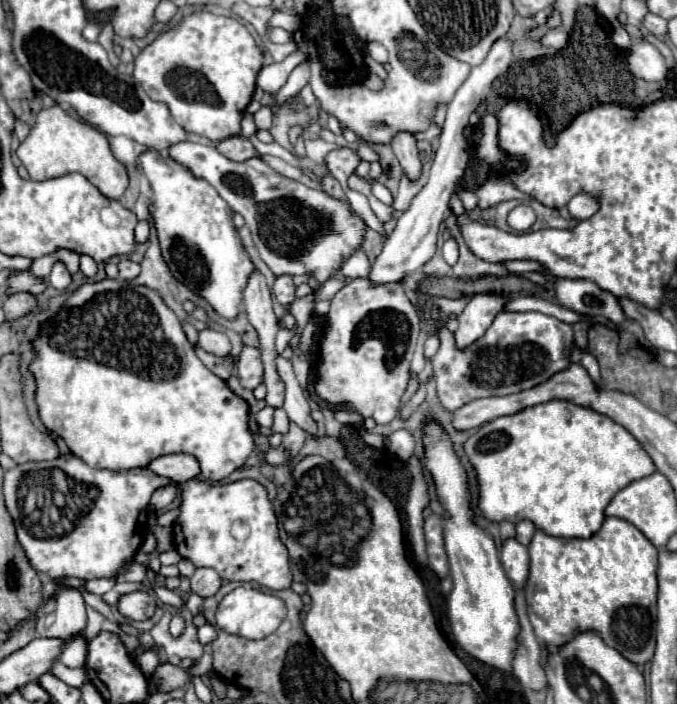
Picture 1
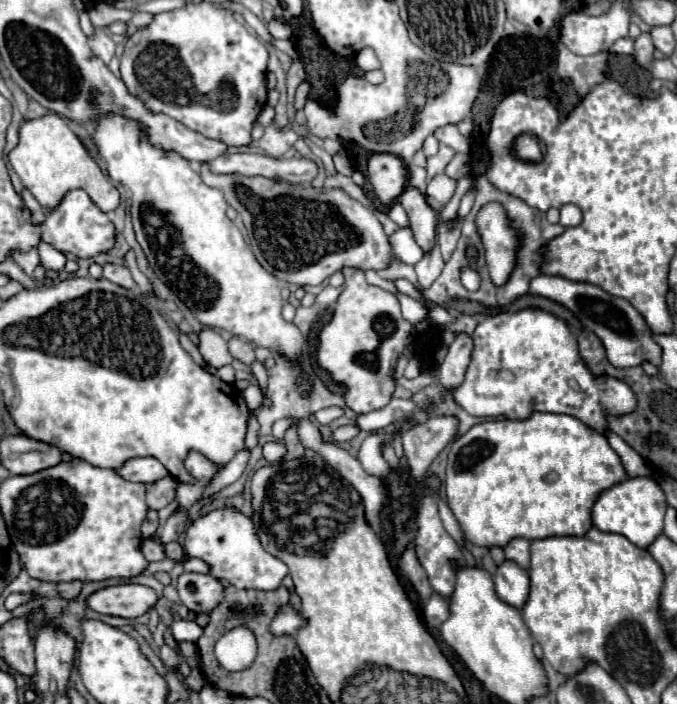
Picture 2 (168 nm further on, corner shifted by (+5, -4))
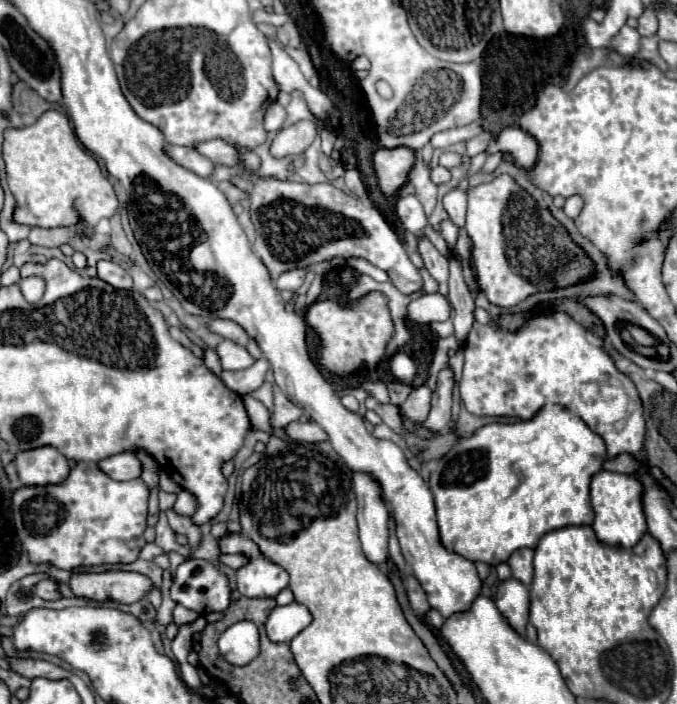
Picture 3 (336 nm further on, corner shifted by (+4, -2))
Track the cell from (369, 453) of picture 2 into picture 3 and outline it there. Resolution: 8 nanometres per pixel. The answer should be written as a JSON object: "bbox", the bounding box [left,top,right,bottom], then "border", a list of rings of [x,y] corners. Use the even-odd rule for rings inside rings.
{"bbox":[401,385,433,423],"border":[[[427,385],[415,387],[411,395],[407,397],[407,401],[401,405],[401,413],[409,417],[413,423],[425,421],[429,415],[429,407],[431,407],[431,395],[433,391]]]}

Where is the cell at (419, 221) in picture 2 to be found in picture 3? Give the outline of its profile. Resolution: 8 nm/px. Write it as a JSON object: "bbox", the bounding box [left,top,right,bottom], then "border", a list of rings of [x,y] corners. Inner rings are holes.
{"bbox":[419,237,449,297],"border":[[[419,237],[419,255],[423,257],[425,269],[431,273],[431,277],[439,283],[439,293],[447,297],[447,279],[449,279],[449,269],[447,269],[447,259],[441,255],[427,237]]]}

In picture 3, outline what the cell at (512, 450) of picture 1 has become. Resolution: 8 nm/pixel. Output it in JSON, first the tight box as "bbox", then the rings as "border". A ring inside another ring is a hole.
{"bbox":[427,407,605,567],"border":[[[545,407],[541,409],[535,419],[531,421],[517,421],[517,423],[491,423],[491,425],[485,425],[481,427],[479,431],[475,431],[471,437],[467,439],[461,439],[457,445],[453,445],[453,449],[443,455],[429,481],[427,481],[427,487],[431,489],[433,497],[435,497],[435,509],[437,509],[437,527],[439,527],[439,539],[443,543],[443,547],[451,553],[457,553],[469,561],[483,561],[491,567],[499,565],[499,563],[505,563],[509,559],[509,555],[517,549],[523,549],[523,547],[531,547],[535,549],[539,539],[553,531],[553,529],[561,529],[561,527],[567,527],[567,525],[591,525],[593,523],[593,509],[591,509],[591,503],[589,503],[589,479],[601,471],[601,465],[605,461],[605,443],[603,439],[593,433],[577,415],[573,415],[571,411],[563,409],[563,407]]]}

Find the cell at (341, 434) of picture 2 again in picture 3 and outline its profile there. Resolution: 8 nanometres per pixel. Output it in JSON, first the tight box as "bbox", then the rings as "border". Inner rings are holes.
{"bbox":[285,421,327,443],"border":[[[295,421],[285,431],[293,441],[299,441],[299,443],[319,443],[327,439],[327,433],[313,421],[307,421],[307,423]]]}

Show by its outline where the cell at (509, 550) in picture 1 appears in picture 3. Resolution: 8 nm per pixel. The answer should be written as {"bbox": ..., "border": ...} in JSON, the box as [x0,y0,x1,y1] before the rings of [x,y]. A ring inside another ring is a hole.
{"bbox":[495,579,529,639],"border":[[[507,579],[507,581],[499,583],[495,597],[497,597],[495,605],[501,611],[501,615],[505,617],[507,625],[511,629],[515,629],[525,639],[527,637],[525,625],[529,619],[529,591],[527,591],[527,587],[517,579]]]}

